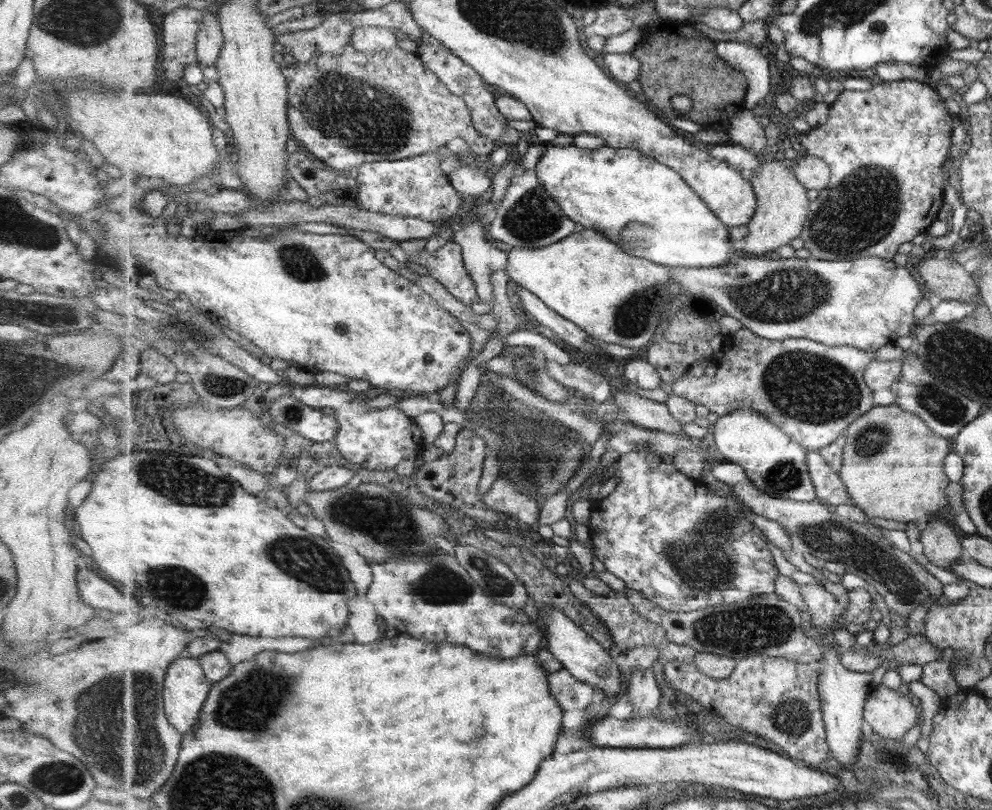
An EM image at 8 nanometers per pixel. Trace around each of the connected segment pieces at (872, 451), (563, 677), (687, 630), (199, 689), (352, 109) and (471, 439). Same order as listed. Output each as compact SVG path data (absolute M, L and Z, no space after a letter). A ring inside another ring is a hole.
M897 405L877 406L849 426L843 468L838 474L855 504L869 517L927 524L949 510L947 492L951 480L945 473L945 458L953 452L953 441L937 434L920 415Z
M561 668L548 674L551 694L564 710L583 710L592 707L595 690L582 680L577 680L569 670Z
M628 587L625 593L645 618L665 628L671 642L690 646L698 652L729 656L738 661L753 655L785 657L805 664L820 662L826 655L821 638L818 638L810 628L803 610L776 592L757 595L748 601L731 606L724 603L691 613L663 610L642 592Z
M186 655L178 658L170 667L164 682L164 709L168 719L183 734L188 733L200 720L201 709L208 702L214 682L207 678L199 658Z
M351 39L345 43L345 48L338 53L326 52L311 62L295 63L281 68L283 76L287 78L288 92L288 119L292 130L293 139L304 145L318 159L327 163L331 168L342 173L353 174L356 168L368 162L381 162L387 159L406 159L431 153L442 146L447 147L451 140L461 138L465 140L470 147L470 153L476 156L478 160L487 159L489 154L497 148L498 143L487 138L476 129L472 119L472 110L465 102L465 99L458 94L453 94L452 90L421 60L416 52L407 52L398 45L393 50L378 50L377 52L359 52L355 50Z
M462 426L455 440L455 447L450 453L443 453L435 460L420 463L411 476L411 480L416 487L427 493L433 500L441 501L443 504L449 503L485 526L495 526L497 520L499 521L497 511L491 510L479 497L483 462L489 450L485 444L485 438L476 434L473 428Z

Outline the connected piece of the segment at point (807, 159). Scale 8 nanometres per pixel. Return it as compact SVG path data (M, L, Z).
M806 153L796 163L794 173L807 188L820 192L830 183L832 170L825 160Z

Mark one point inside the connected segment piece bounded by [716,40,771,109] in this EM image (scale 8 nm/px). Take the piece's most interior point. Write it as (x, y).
(752, 63)

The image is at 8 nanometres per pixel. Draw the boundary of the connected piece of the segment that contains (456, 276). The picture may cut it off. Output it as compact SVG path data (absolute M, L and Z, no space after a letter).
M454 240L435 252L421 249L410 260L427 268L428 274L444 284L461 302L479 302L478 288L464 265L462 246Z

